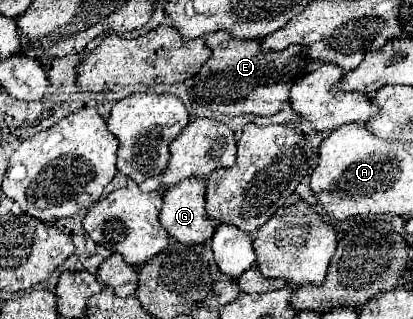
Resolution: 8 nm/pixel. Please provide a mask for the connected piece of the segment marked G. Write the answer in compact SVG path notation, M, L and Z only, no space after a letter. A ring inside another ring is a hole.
M187 178L163 192L165 204L161 208L161 224L173 240L183 244L205 244L211 240L217 222L205 218L205 182L207 178Z

